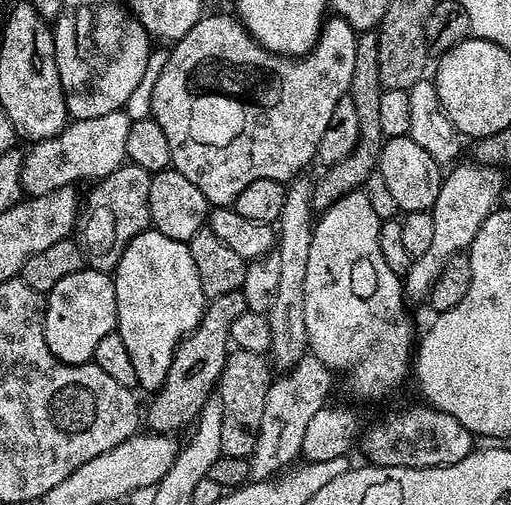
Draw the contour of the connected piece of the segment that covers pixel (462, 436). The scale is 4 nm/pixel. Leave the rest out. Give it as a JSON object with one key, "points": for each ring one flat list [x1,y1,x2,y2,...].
{"points":[[431,406,423,407,408,408,401,416,392,416,369,432,367,429,358,440,358,448,368,459,365,461,377,468,437,468,469,456,474,450,474,434,458,418]]}

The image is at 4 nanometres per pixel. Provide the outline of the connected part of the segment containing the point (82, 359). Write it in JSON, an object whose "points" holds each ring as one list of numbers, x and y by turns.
{"points":[[87,266,62,278,44,300,46,346,63,364,87,364,106,334,116,328,116,282,107,272]]}

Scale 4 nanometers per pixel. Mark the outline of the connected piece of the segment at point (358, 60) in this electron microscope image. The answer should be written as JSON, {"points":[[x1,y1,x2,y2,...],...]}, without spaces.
{"points":[[375,31,363,32,356,39,354,71,348,87,348,95,358,115,359,141,356,149,342,162,329,164,323,169,324,173,317,179,312,186,312,206,313,209,323,210,328,208,338,198,346,194,357,191,364,183,366,178,370,178,372,172,377,171,378,157,383,147,384,137,381,134,379,125,379,99,383,92,381,86,381,75,378,69,378,42]]}

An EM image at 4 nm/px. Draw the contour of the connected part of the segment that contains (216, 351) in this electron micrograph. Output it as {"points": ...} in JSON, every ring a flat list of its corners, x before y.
{"points":[[241,291,222,294,218,298,208,300,206,304,206,320,190,335,185,336,176,348,174,358,170,362,170,374,166,374,166,382,146,404,146,424,156,434,176,434,179,428,187,429,200,415,204,404,213,395,220,381,223,366,230,353,231,325,241,319,240,315,248,312,248,303]]}

